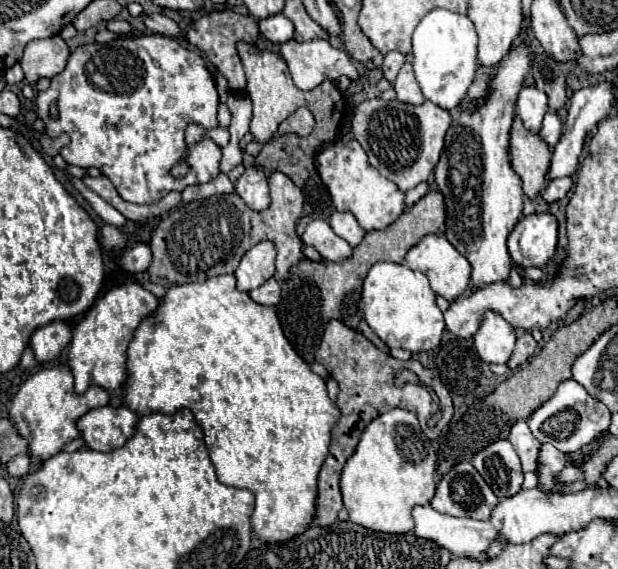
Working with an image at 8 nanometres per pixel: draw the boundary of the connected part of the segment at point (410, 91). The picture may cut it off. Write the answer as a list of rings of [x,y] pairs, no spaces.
[[[408,61],[404,63],[404,67],[398,73],[394,89],[398,93],[398,101],[402,101],[402,103],[410,103],[410,105],[424,103],[424,95],[414,79],[414,73],[412,73],[412,63],[408,63]]]

